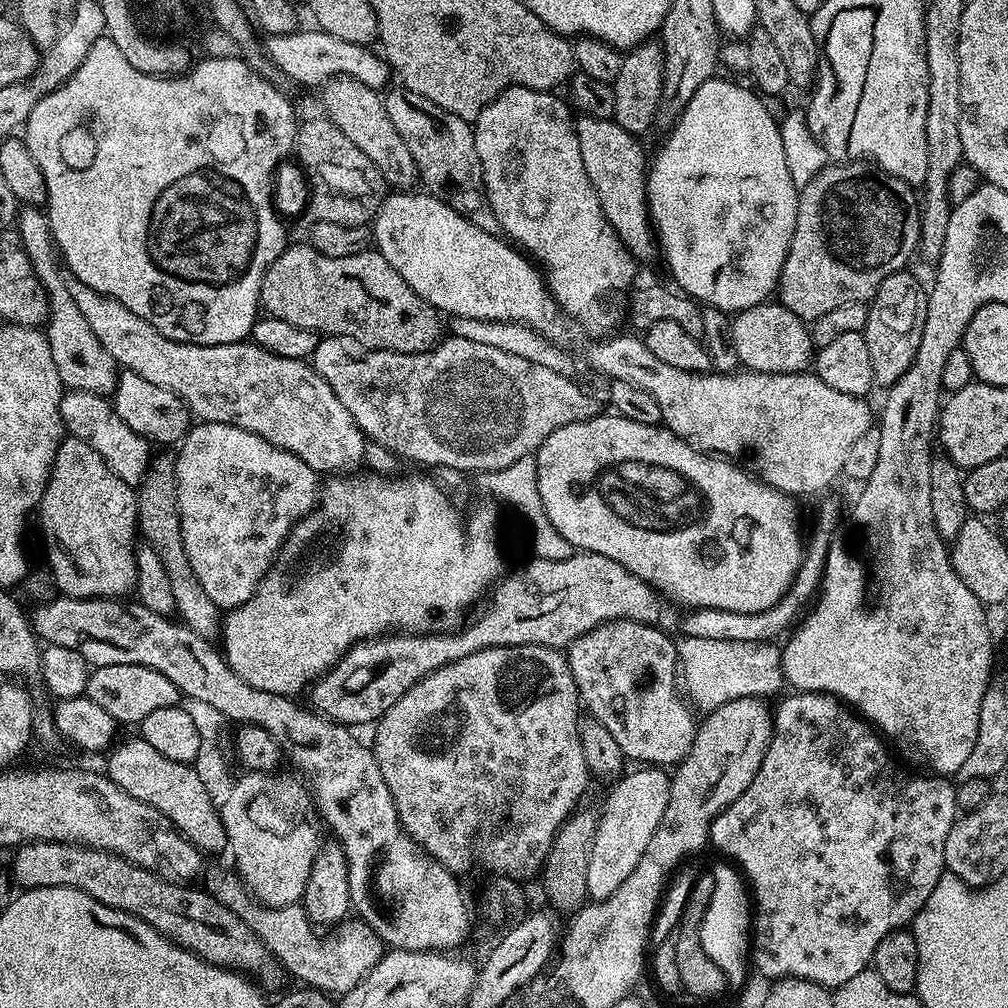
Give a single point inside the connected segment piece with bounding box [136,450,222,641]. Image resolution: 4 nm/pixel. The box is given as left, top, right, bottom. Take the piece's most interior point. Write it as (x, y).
(157, 517)

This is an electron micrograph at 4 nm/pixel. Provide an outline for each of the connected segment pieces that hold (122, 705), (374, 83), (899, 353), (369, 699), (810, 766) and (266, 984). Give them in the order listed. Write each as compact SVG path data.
M102 666L93 667L88 673L88 683L86 685L86 694L110 718L114 718L121 725L132 724L139 725L146 714L151 714L154 710L162 710L166 706L177 706L181 703L182 697L178 686L170 682L164 674L158 674L156 670L150 670L148 666Z
M297 30L290 34L274 34L264 36L263 55L269 65L273 64L284 76L289 76L296 84L305 84L312 88L327 83L332 76L349 76L363 85L384 90L389 87L390 69L383 55L376 56L371 47L355 44L354 42L342 42L342 38L334 38L334 34L326 34L319 30L303 32Z
M901 270L882 278L882 286L867 305L868 317L864 327L866 350L870 350L870 366L874 366L876 384L890 386L910 370L918 346L922 346L922 326L926 322L928 292L908 273Z
M576 550L561 560L532 558L521 572L511 572L491 589L481 612L455 630L385 634L355 644L311 685L311 707L336 724L372 726L426 674L482 648L537 644L564 650L582 634L611 620L659 621L660 593L638 574L630 574L622 562L597 552Z
M824 692L791 695L780 705L775 705L772 737L762 758L762 766L758 774L754 774L754 782L750 782L748 789L712 820L710 844L718 851L725 852L729 861L739 865L750 885L750 892L754 897L754 931L750 936L751 963L756 963L757 970L762 975L769 976L769 981L772 982L785 976L797 976L820 984L826 989L835 990L850 982L854 974L865 972L872 963L874 950L878 950L878 942L882 942L886 934L907 929L912 921L919 917L922 906L926 906L929 898L936 895L938 880L946 871L943 850L946 847L947 834L958 817L956 788L948 785L951 783L947 779L935 774L912 776L909 780L896 784L895 778L892 777L892 760L884 749L885 741L877 735L867 720L835 696L827 696Z
M38 840L19 845L15 852L10 860L10 876L17 889L82 890L82 894L90 894L94 902L102 902L102 906L122 910L154 926L158 934L162 934L167 940L173 940L179 948L200 956L206 963L239 970L255 978L261 989L276 988L280 979L285 979L284 969L272 957L270 950L266 950L254 930L250 930L250 926L246 926L246 922L242 922L242 918L238 918L234 910L222 906L222 902L204 891L203 887L187 888L184 882L164 880L157 872L132 864L126 858L115 856L113 852L88 848L84 844Z

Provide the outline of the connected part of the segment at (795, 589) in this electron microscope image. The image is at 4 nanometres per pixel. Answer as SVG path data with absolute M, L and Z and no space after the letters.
M826 498L820 504L820 512L814 526L814 530L810 534L810 538L806 540L803 561L799 566L799 572L795 575L794 582L789 586L786 594L774 606L768 607L766 610L755 612L754 614L744 614L740 611L720 610L718 608L698 608L689 611L682 624L681 631L683 635L707 638L721 639L722 641L762 641L769 643L770 641L779 639L778 637L784 630L785 632L795 623L795 620L801 615L801 612L813 601L816 593L820 589L821 578L824 576L825 563L831 555L832 542L836 538L836 534L840 530L840 514L837 511L838 502L834 498Z

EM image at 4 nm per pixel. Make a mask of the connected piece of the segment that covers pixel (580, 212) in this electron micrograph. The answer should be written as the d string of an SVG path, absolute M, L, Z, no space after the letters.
M507 88L504 92L498 94L490 102L481 114L474 121L474 131L476 133L476 149L478 158L482 162L482 174L484 175L484 185L486 194L490 198L490 206L498 218L503 235L509 241L515 242L529 257L534 258L535 263L542 269L546 277L548 289L552 292L553 298L558 302L558 306L571 320L573 320L585 333L589 332L592 338L607 338L617 331L620 323L626 320L626 296L633 287L632 279L636 276L637 261L633 260L627 248L616 236L616 231L610 226L602 206L598 202L598 194L590 182L589 175L586 174L586 166L582 164L582 150L578 150L578 138L576 137L576 126L574 116L568 113L569 105L556 97L551 91L540 91L538 89L528 88Z

